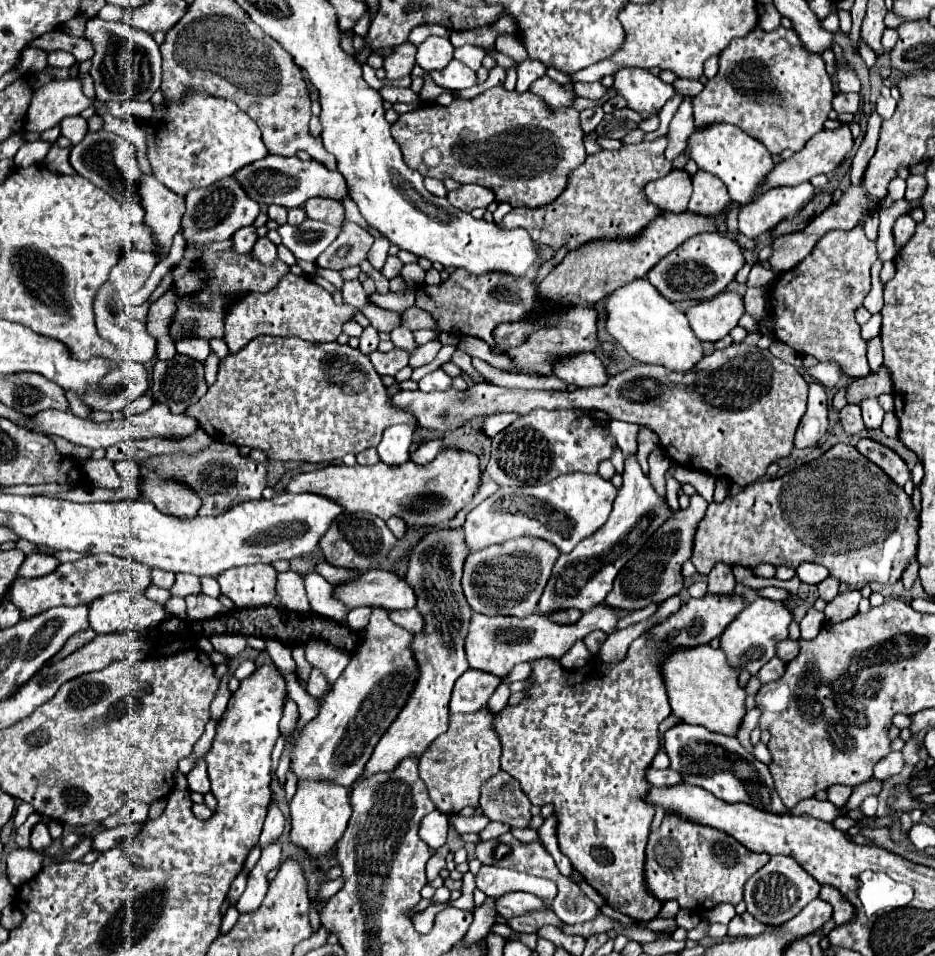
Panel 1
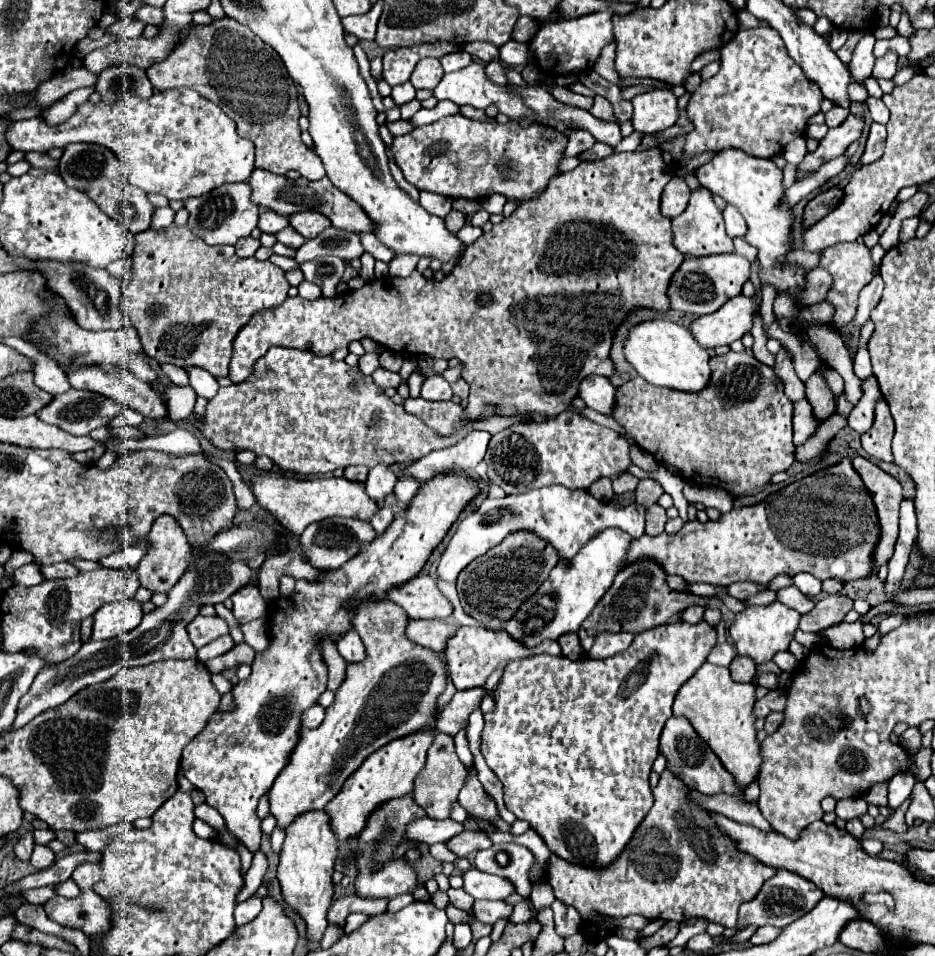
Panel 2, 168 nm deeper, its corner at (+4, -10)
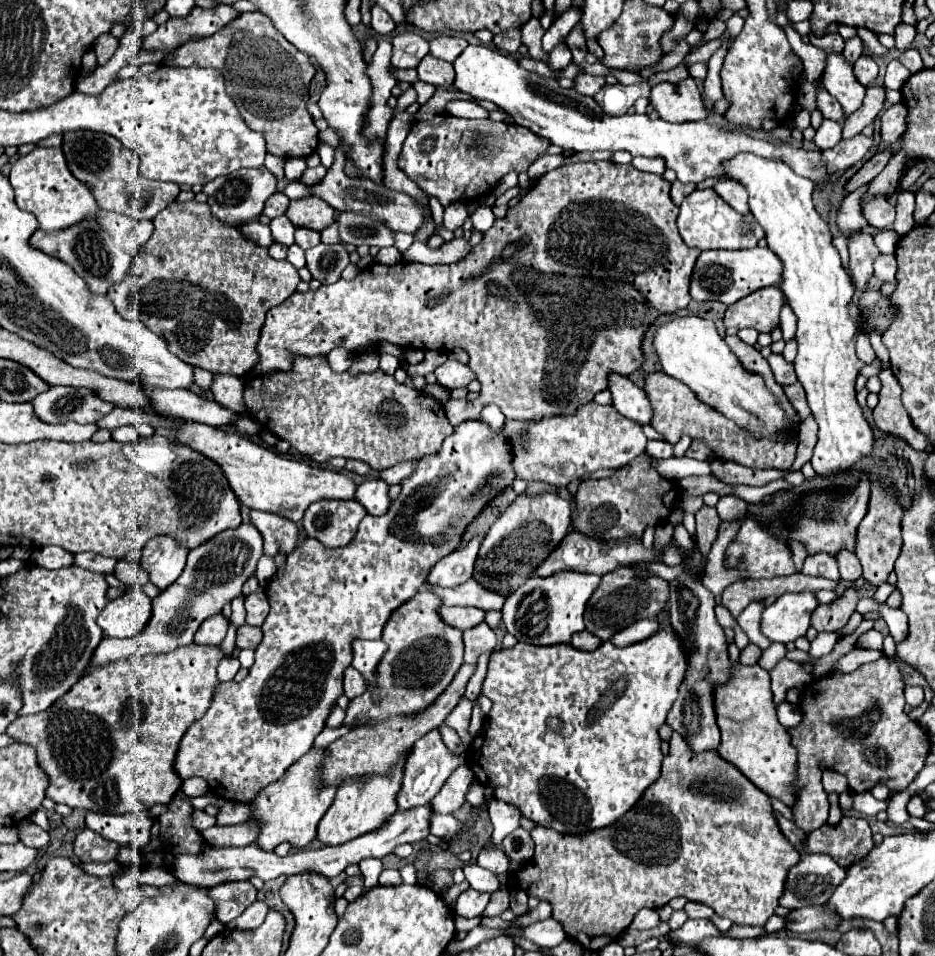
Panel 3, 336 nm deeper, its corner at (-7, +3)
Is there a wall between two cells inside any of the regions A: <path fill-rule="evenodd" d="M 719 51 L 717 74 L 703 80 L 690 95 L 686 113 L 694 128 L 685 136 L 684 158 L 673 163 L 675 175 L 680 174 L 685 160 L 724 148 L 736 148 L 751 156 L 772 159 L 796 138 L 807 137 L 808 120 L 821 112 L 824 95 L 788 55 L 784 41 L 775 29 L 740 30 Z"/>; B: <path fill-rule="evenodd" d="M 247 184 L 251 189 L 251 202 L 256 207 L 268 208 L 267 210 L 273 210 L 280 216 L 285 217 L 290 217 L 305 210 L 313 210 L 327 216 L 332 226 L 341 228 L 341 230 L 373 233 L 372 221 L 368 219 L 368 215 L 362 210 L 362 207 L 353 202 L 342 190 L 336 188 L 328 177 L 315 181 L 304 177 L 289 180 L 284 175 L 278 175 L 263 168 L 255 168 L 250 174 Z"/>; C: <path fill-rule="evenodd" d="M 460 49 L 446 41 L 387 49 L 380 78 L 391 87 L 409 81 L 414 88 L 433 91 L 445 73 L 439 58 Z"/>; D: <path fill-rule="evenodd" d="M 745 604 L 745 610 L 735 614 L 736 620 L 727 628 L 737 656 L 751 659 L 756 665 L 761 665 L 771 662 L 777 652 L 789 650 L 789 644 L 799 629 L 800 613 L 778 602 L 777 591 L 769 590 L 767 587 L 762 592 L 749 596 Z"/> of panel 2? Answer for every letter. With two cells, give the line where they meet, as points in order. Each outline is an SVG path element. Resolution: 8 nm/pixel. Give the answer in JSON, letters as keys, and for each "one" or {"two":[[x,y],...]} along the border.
{"A":"one","B":"one","C":{"two":[[438,59],[432,56],[422,58],[414,66],[409,80]]},"D":{"two":[[777,601],[768,604],[746,605]]}}

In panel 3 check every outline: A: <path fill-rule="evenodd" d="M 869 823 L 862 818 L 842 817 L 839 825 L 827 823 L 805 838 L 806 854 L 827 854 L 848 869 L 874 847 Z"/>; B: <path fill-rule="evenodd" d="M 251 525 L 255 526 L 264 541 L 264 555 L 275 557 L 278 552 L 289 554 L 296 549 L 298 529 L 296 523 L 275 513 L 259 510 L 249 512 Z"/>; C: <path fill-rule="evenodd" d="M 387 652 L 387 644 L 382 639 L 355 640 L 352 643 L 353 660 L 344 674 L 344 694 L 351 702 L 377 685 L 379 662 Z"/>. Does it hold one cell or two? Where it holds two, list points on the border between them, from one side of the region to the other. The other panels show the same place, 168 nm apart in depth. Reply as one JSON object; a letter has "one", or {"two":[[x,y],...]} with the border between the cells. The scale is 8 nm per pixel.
{"A":"one","B":"one","C":{"two":[[351,666],[363,677],[367,688]]}}

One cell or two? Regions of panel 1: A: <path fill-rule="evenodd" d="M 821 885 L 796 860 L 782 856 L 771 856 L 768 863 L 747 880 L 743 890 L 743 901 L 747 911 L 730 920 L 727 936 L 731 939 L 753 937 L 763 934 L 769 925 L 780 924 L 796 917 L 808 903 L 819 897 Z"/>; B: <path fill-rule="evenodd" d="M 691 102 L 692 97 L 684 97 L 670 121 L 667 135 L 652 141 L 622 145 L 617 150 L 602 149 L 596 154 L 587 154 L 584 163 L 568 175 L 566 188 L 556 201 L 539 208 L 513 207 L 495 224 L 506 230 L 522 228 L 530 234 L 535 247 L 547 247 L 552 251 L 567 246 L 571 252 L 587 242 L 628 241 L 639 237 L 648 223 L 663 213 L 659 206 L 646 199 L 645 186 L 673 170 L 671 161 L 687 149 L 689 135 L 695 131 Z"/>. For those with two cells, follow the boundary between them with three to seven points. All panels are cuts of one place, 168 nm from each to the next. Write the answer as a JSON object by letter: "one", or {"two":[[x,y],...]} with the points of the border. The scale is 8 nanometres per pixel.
{"A":{"two":[[747,911],[757,920],[763,921],[768,925]]},"B":{"two":[[667,135],[667,146],[664,154],[670,161]]}}

